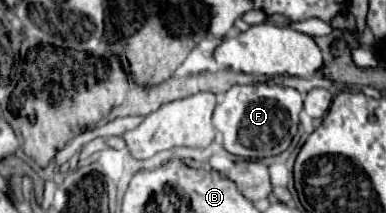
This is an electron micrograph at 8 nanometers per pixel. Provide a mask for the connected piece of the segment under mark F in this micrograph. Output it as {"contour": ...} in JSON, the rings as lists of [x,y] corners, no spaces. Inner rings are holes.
{"contour":[[[243,84],[225,92],[213,112],[213,126],[223,136],[223,148],[243,158],[267,158],[281,154],[297,134],[303,98],[295,88]]]}

